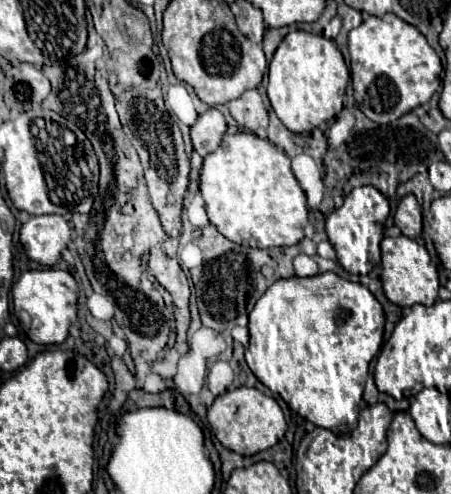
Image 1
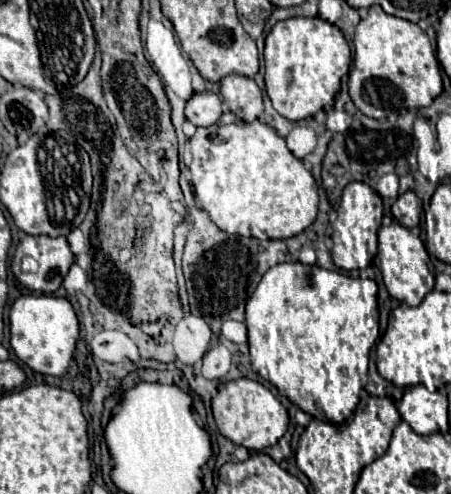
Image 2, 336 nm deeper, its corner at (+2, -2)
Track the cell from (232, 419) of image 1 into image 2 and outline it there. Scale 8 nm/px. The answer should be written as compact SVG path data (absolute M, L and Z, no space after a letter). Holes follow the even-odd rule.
M233 379L225 383L219 393L211 401L213 417L221 435L231 439L235 445L243 445L253 451L261 451L265 447L275 445L285 433L289 425L287 409L279 403L279 399L259 381L253 379Z

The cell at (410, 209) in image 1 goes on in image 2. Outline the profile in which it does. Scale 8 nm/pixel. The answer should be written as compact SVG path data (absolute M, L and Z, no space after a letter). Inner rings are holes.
M407 191L407 193L403 193L403 195L393 203L391 213L393 213L393 217L395 217L401 225L413 229L413 227L417 227L419 221L421 221L421 201L417 199L417 195L415 195L413 191Z

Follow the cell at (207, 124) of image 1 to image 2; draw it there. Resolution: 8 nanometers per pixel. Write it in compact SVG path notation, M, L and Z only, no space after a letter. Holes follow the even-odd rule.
M211 91L195 93L185 107L185 117L197 127L207 127L209 123L215 123L221 113L221 97Z

